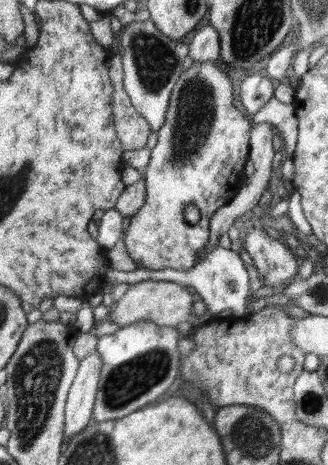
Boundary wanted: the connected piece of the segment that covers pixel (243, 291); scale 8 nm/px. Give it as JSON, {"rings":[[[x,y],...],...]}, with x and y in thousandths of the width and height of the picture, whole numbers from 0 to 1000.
{"rings":[[[665,527],[634,540],[610,561],[601,561],[582,578],[564,585],[521,576],[491,581],[418,576],[405,583],[366,583],[329,572],[320,602],[351,613],[366,609],[412,611],[445,600],[463,600],[466,604],[521,604],[570,617],[582,615],[625,652],[634,675],[655,684],[665,673],[686,669],[686,665],[707,665],[713,677],[723,680],[750,677],[747,660],[762,634],[768,589],[768,581],[735,559],[729,546]]]}

